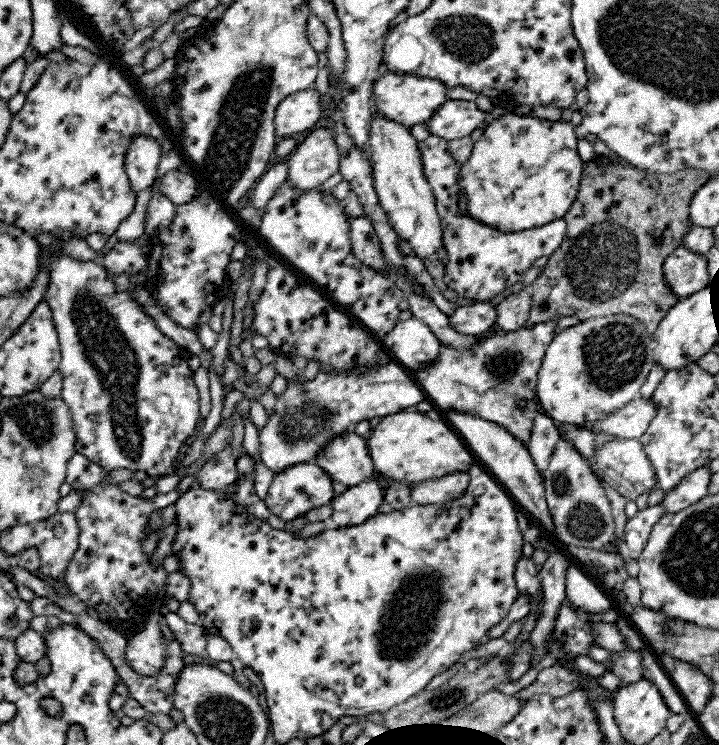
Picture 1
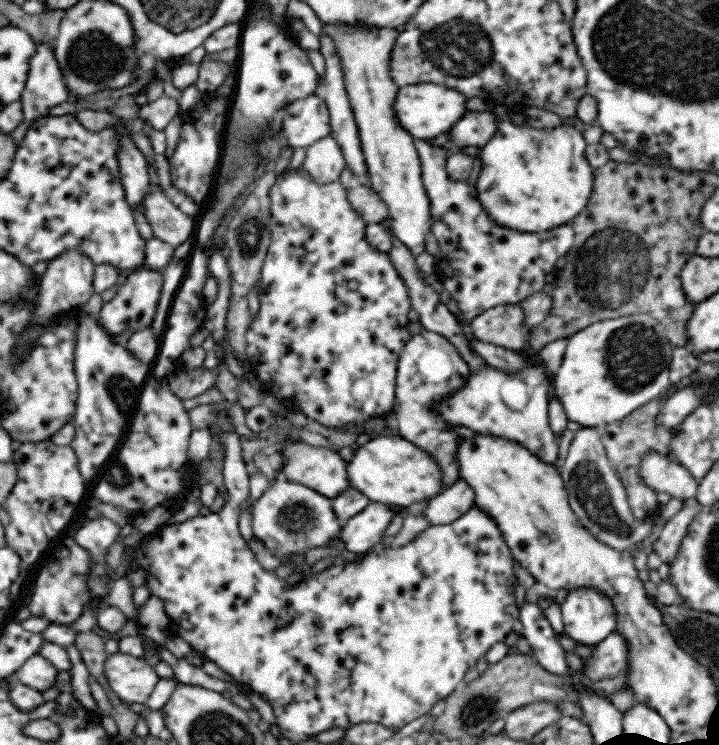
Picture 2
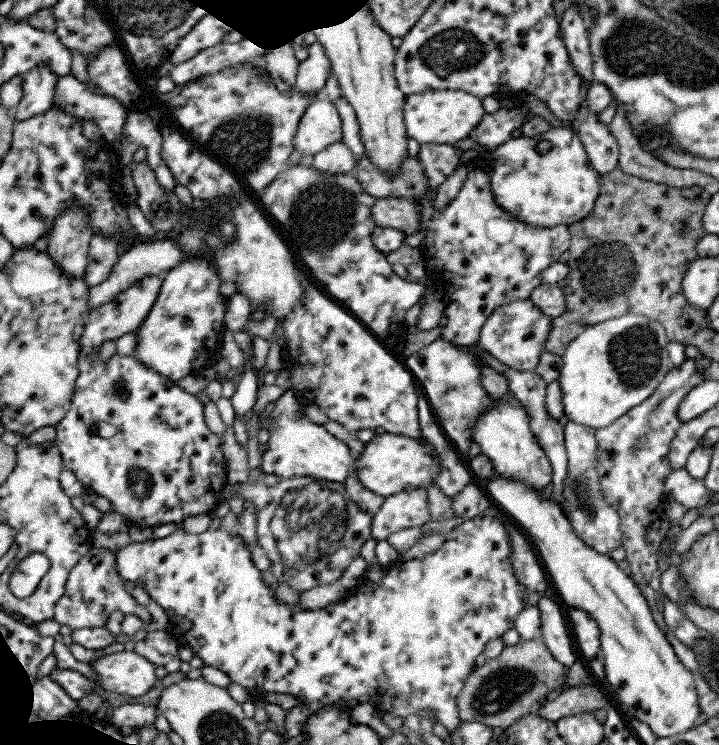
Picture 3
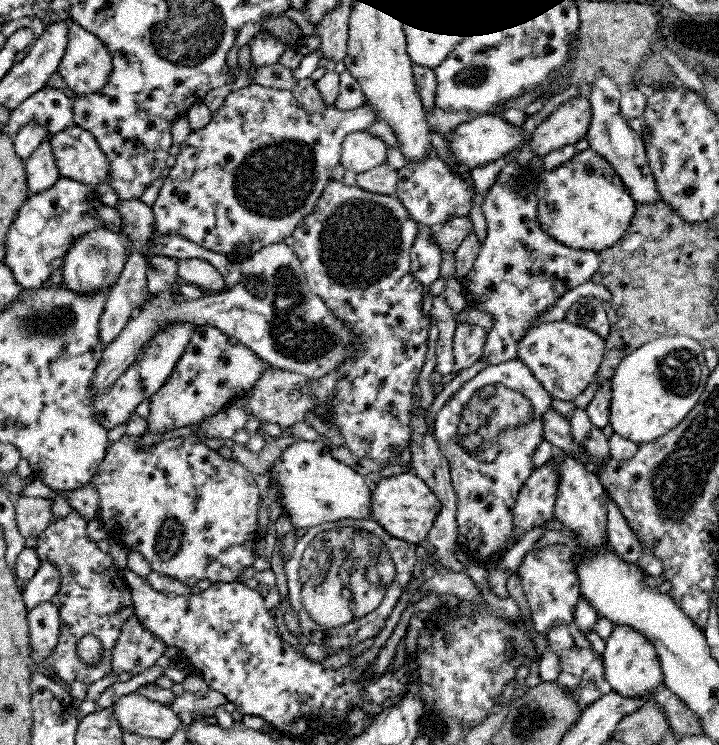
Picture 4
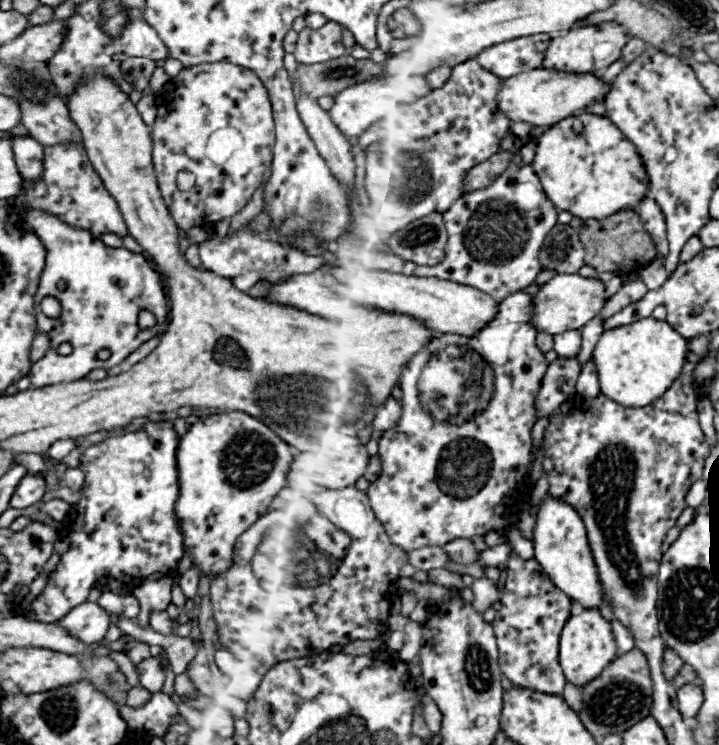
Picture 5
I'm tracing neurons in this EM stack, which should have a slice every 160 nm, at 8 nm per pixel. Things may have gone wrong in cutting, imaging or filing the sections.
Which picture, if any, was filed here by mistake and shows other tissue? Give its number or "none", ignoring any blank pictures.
none

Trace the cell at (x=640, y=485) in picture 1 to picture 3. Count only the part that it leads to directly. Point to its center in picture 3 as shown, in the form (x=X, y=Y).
(x=678, y=486)

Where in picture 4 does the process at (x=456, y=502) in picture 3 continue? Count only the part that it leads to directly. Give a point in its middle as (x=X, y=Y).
(x=535, y=505)

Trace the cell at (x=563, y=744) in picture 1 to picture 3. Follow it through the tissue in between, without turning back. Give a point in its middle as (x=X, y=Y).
(x=583, y=730)

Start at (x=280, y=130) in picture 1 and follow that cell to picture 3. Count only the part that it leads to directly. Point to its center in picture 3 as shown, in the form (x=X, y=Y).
(x=320, y=125)

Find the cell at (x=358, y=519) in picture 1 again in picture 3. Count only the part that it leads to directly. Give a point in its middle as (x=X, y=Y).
(x=408, y=510)

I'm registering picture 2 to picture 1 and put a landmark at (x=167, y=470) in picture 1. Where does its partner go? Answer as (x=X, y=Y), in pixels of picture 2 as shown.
(x=159, y=497)

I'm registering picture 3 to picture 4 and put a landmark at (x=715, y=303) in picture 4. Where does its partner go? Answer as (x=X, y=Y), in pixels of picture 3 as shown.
(x=679, y=284)

